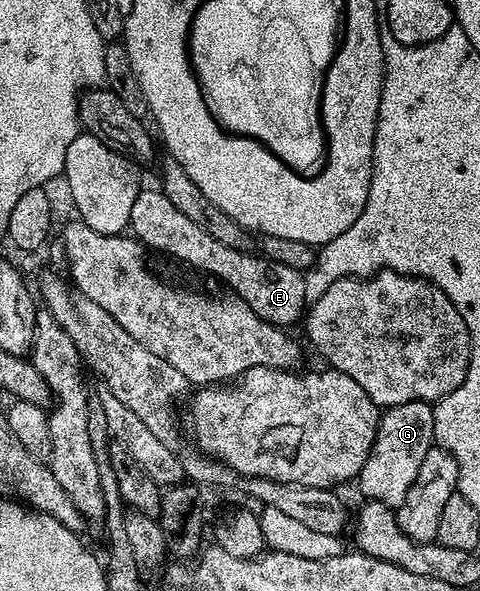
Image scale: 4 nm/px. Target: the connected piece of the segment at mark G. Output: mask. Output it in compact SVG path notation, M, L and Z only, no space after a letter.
M415 400L389 408L381 415L376 441L358 477L358 485L368 500L377 500L393 510L406 502L406 494L410 494L410 486L414 486L418 470L426 458L426 450L434 447L432 410L429 401Z

